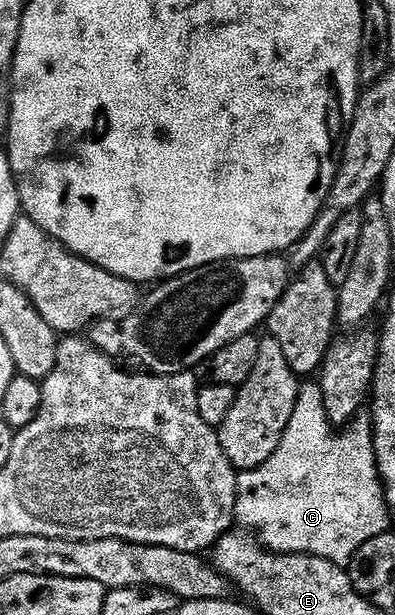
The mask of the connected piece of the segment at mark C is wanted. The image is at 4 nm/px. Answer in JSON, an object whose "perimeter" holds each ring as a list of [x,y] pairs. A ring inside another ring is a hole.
{"perimeter":[[[316,404],[296,406],[285,432],[281,436],[281,444],[277,444],[277,452],[269,456],[269,460],[262,462],[257,468],[244,470],[238,475],[239,487],[237,488],[237,504],[235,505],[235,521],[244,531],[250,532],[258,541],[262,542],[269,550],[277,554],[312,554],[318,558],[330,555],[331,546],[327,542],[336,542],[339,546],[351,546],[352,551],[362,548],[367,542],[367,466],[369,470],[369,410],[366,405],[354,407],[355,422],[351,422],[343,431],[335,430],[331,423],[333,411],[328,406]]]}

